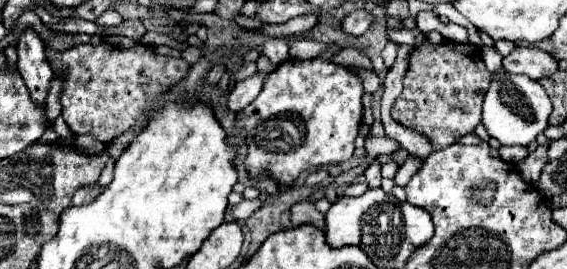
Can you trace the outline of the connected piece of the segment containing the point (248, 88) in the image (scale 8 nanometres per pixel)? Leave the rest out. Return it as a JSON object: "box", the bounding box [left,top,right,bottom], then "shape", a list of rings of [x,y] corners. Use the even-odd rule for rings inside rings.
{"box":[227,72,267,114],"shape":[[[255,72],[251,78],[247,78],[247,80],[243,80],[243,82],[237,82],[237,84],[235,84],[235,90],[231,90],[231,94],[229,94],[227,108],[229,108],[233,114],[239,114],[239,112],[261,92],[265,76],[267,76],[267,74]]]}

